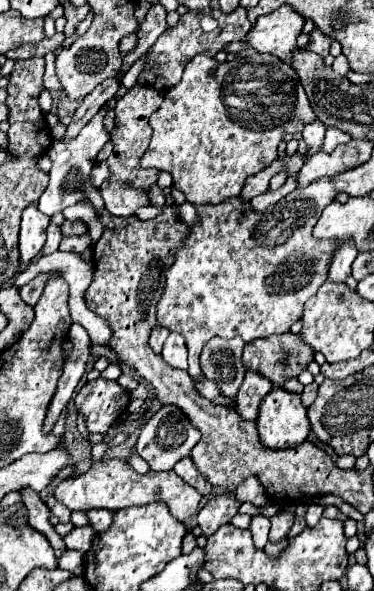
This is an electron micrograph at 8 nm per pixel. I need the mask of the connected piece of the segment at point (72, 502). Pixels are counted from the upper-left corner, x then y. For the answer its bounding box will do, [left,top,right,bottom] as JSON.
[54,459,200,521]

